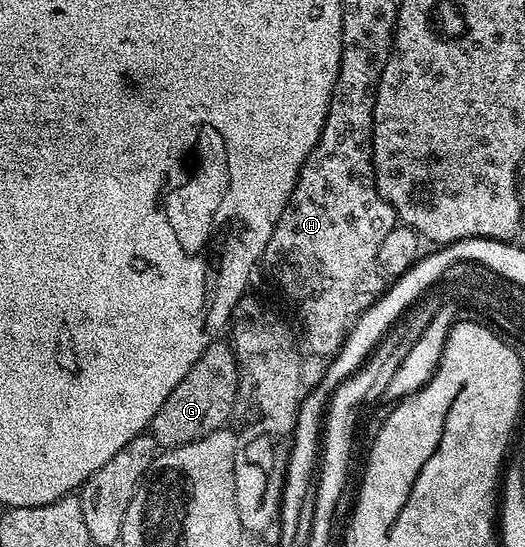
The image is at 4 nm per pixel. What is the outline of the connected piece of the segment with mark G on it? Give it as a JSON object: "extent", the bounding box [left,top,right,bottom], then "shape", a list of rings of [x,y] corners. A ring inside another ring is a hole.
{"extent":[151,340,239,448],"shape":[[[214,340],[210,346],[193,362],[191,372],[175,384],[171,396],[163,400],[163,408],[155,412],[151,423],[151,433],[157,439],[158,447],[172,448],[191,444],[197,435],[212,430],[221,419],[232,414],[233,388],[239,384],[234,373],[237,361],[233,347],[228,341]]]}

